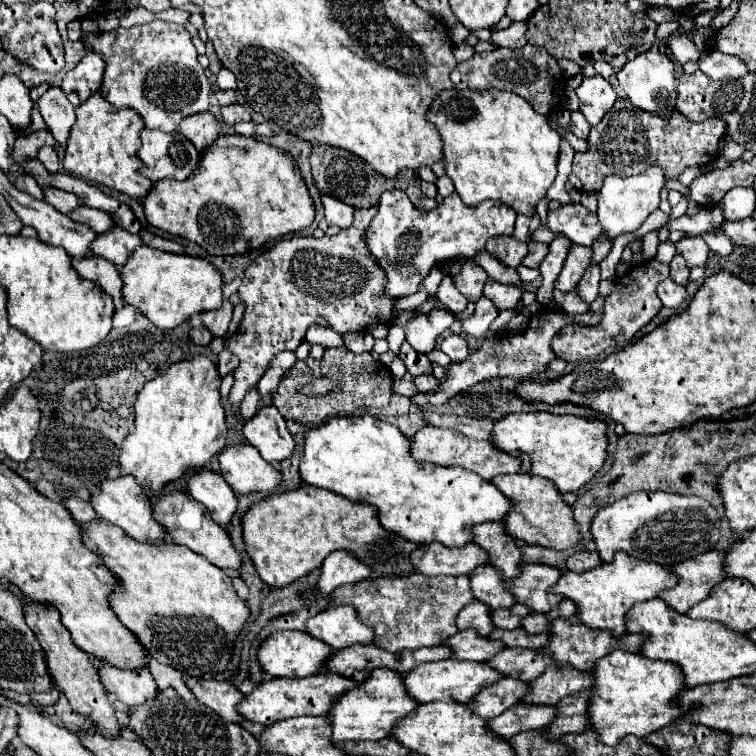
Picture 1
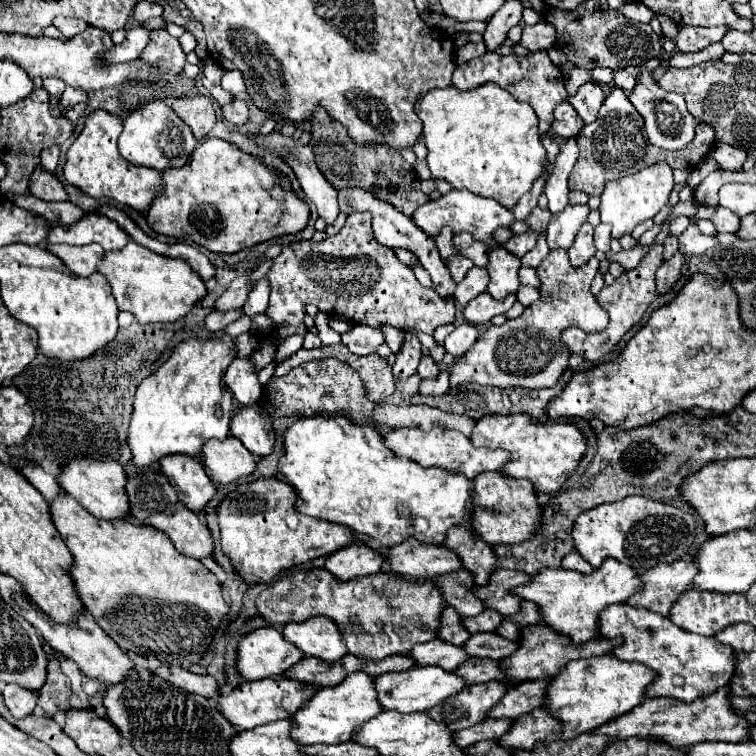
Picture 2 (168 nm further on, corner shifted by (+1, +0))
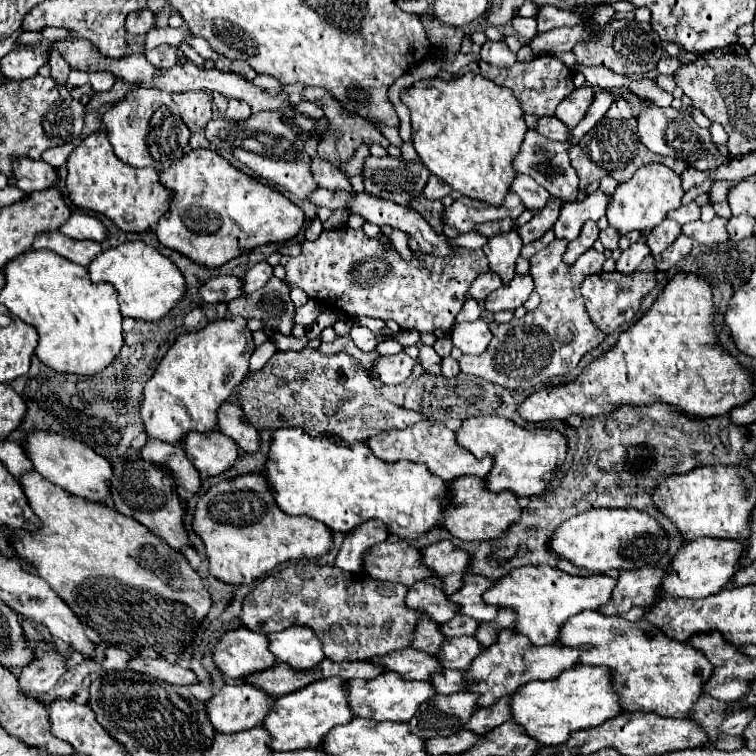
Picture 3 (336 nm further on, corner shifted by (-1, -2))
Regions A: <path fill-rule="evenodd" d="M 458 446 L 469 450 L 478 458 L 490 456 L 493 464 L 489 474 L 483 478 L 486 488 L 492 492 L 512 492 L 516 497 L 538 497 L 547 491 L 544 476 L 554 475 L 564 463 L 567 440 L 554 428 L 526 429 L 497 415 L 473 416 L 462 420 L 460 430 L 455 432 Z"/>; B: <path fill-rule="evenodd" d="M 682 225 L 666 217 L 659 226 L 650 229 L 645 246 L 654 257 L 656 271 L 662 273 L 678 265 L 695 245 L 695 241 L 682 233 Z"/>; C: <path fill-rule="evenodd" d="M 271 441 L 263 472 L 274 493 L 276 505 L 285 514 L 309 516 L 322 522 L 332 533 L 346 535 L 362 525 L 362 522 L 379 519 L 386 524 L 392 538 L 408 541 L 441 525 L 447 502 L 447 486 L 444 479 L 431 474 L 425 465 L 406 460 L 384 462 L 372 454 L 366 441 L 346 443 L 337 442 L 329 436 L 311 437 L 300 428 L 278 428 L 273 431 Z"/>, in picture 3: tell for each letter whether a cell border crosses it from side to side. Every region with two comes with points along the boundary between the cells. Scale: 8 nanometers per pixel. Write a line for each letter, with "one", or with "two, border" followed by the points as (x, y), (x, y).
A: one
B: two, border (681, 233), (660, 253), (653, 256)
C: one

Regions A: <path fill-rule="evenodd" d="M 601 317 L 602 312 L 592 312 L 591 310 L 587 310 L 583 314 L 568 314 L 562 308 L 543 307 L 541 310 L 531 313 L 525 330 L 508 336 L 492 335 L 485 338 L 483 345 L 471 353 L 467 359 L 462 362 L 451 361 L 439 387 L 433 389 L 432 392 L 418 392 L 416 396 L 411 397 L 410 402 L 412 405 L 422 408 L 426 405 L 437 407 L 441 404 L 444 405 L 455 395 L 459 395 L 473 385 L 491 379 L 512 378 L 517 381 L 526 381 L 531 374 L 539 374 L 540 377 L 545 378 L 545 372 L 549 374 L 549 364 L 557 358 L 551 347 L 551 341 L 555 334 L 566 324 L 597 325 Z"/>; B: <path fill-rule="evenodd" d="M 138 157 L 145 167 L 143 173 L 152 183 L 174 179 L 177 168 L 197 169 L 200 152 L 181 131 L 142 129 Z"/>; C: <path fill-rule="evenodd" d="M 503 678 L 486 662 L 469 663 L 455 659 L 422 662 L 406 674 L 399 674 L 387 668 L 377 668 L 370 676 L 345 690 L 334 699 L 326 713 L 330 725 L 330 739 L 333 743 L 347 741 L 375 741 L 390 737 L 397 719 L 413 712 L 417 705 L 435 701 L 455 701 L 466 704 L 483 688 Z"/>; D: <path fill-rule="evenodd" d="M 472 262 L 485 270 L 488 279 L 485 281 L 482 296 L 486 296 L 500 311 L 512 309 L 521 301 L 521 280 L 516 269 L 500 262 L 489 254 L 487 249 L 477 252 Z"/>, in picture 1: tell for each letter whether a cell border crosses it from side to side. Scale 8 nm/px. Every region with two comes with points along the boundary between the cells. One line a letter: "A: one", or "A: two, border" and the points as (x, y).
A: one
B: one
C: two, border (402, 674), (401, 683), (404, 686), (404, 692), (418, 704)
D: two, border (488, 278), (490, 277), (503, 283), (513, 283), (520, 288)

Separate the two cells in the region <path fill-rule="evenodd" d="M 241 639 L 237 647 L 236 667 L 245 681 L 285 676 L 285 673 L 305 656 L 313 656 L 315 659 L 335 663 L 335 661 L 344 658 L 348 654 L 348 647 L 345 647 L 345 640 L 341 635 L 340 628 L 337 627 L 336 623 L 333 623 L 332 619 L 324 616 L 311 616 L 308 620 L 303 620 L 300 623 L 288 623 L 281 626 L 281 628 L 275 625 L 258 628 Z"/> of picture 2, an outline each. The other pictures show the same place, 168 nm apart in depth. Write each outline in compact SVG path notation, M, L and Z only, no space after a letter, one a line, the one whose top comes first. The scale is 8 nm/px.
M311 616L300 623L288 623L281 626L281 631L284 639L304 652L305 656L335 663L348 654L340 628L324 616Z
M270 625L253 630L245 635L237 647L236 667L245 681L279 678L305 657L297 647L284 639L280 626Z

